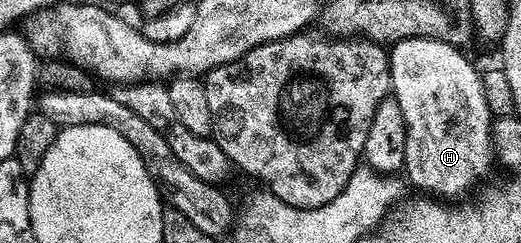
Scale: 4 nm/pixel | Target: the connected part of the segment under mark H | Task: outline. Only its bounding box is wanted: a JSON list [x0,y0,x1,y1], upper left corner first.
[389,39,491,197]

